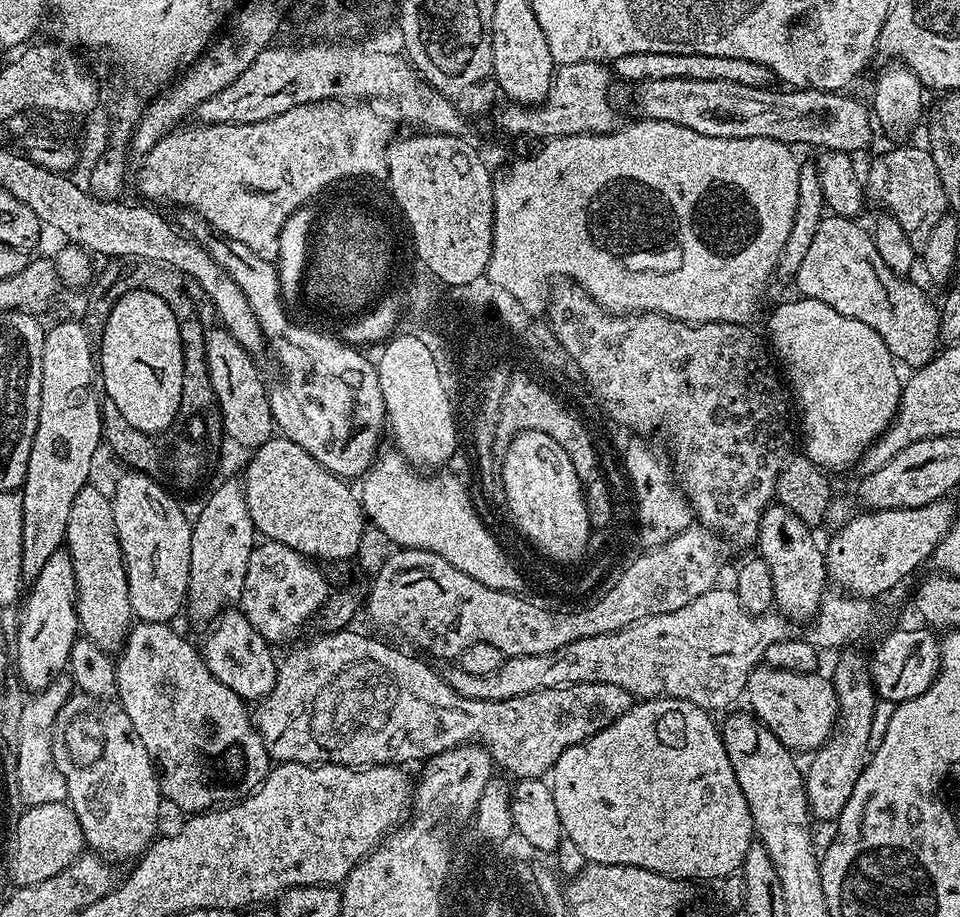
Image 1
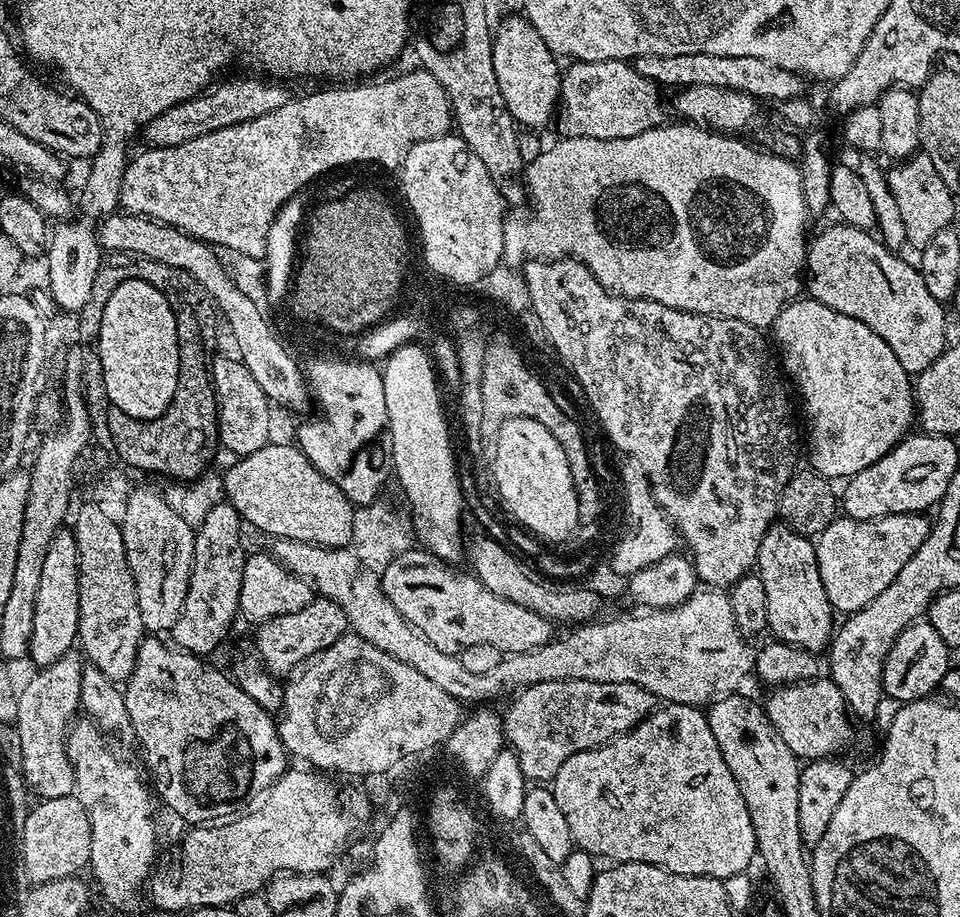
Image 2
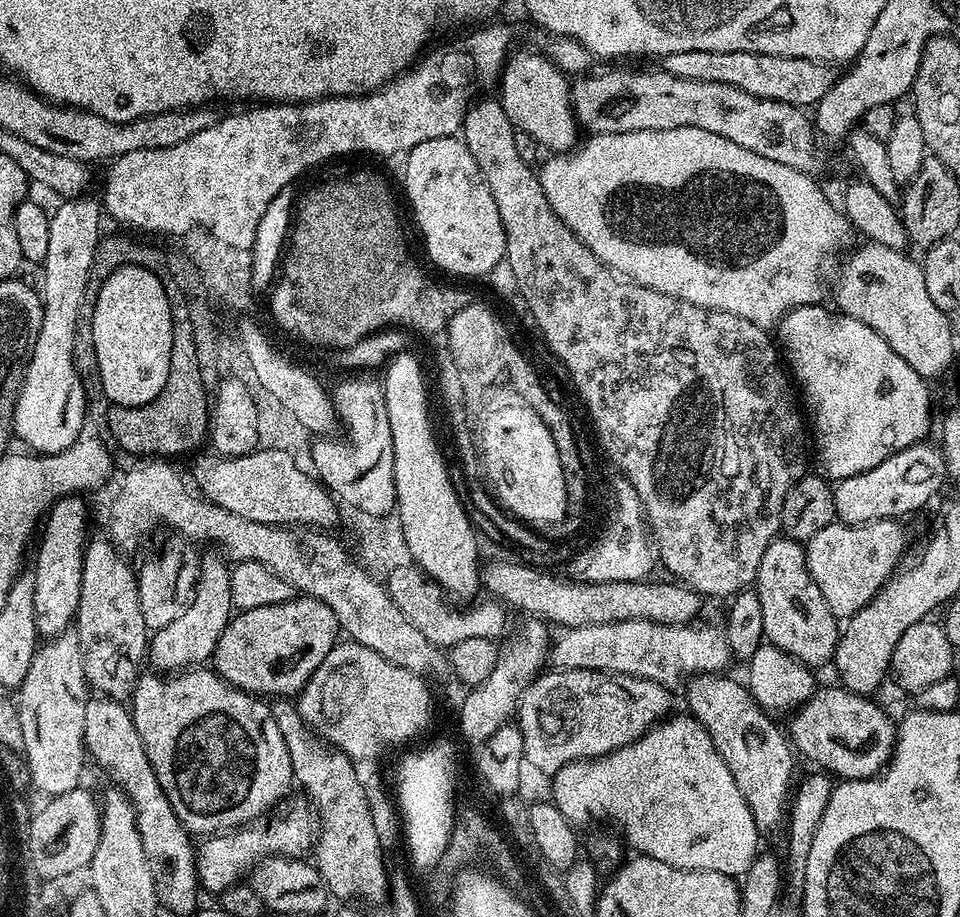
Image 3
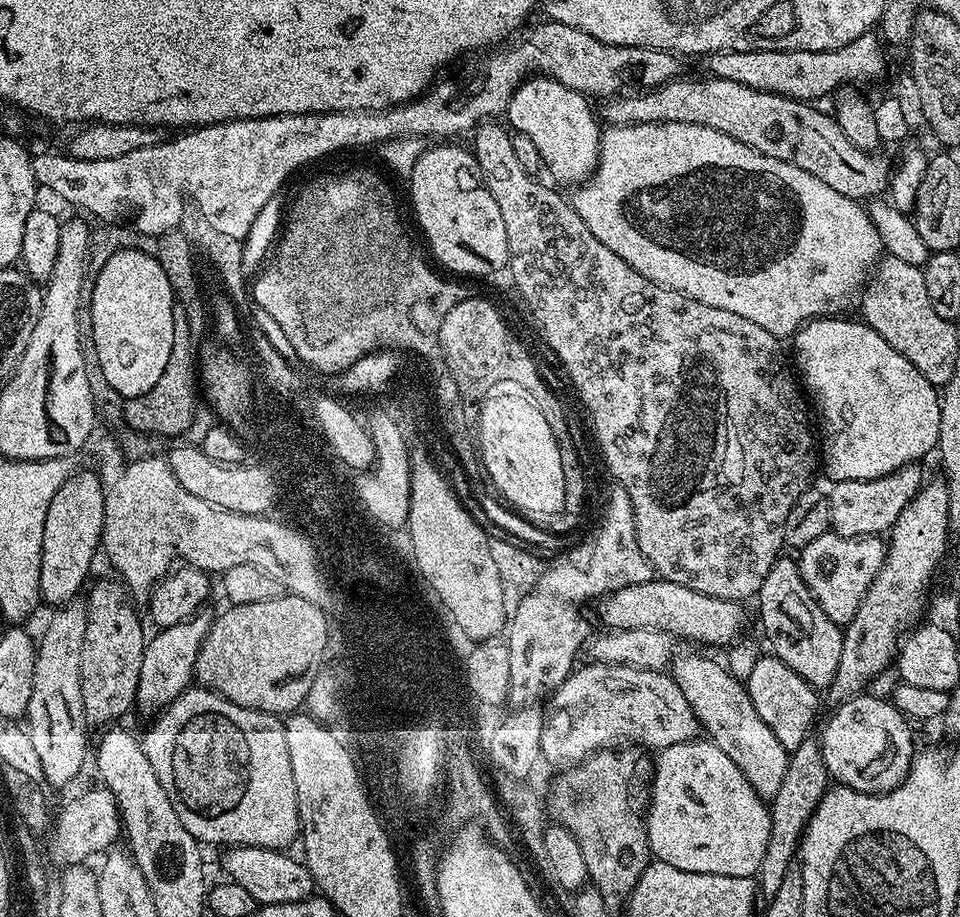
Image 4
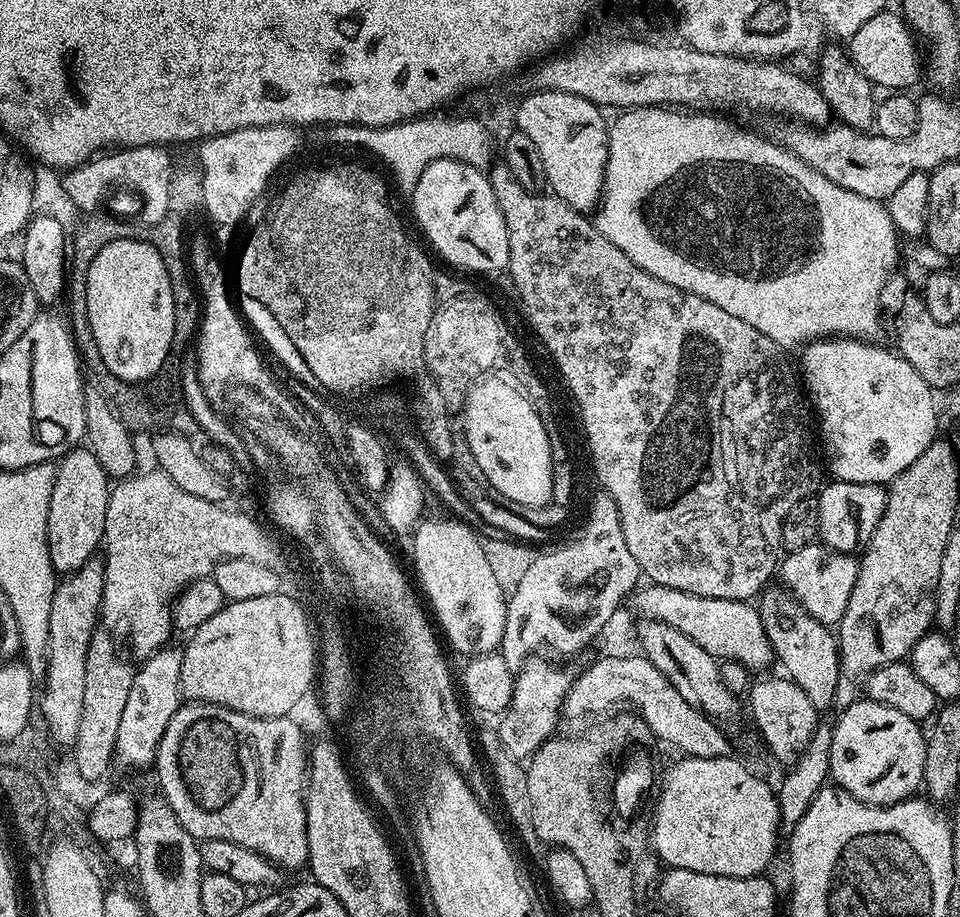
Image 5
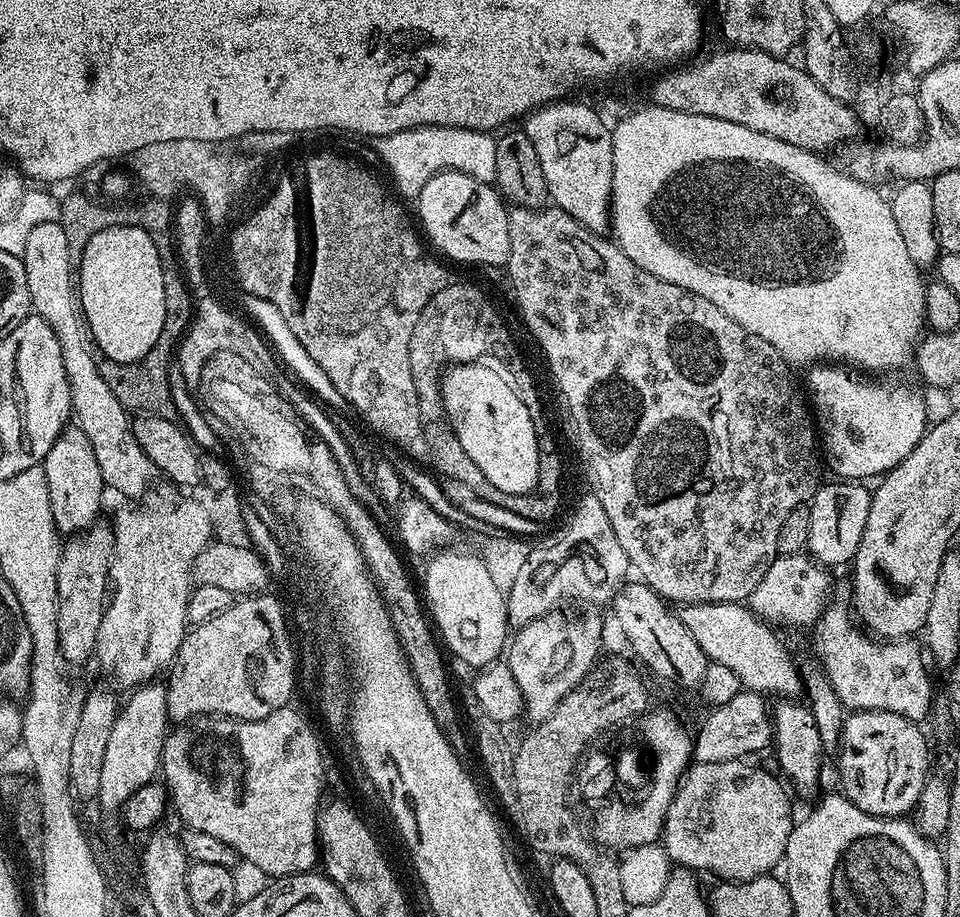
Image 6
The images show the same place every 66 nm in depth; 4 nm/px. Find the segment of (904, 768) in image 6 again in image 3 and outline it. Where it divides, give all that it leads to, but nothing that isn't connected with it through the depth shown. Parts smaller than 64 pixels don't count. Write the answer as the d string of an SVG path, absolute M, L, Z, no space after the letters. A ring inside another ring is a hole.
M843 686L821 687L810 699L791 713L792 725L786 728L790 743L816 764L817 769L846 780L870 780L888 766L898 739L898 728L875 704L875 699L850 692Z

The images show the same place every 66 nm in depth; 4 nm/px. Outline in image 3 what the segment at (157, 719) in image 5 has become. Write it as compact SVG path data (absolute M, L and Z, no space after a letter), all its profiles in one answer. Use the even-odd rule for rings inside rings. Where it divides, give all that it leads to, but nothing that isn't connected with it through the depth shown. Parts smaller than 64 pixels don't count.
M200 556L200 576L196 579L192 601L174 622L170 622L170 626L162 626L151 633L146 660L156 667L153 669L172 674L177 670L207 665L213 659L218 640L234 615L230 588L232 568L229 561L220 556Z

